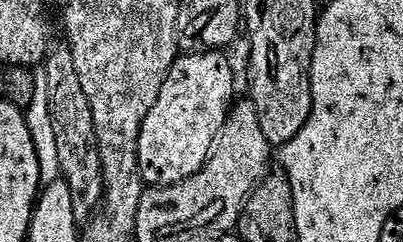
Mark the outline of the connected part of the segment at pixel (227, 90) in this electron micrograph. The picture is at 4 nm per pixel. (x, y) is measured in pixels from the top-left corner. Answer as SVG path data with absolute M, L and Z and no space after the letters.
M189 51L171 67L155 107L139 135L139 171L146 186L174 185L205 166L227 119L233 97L233 65L221 51Z

